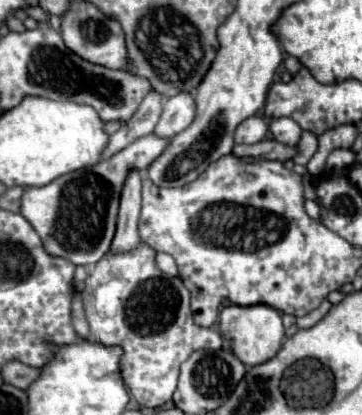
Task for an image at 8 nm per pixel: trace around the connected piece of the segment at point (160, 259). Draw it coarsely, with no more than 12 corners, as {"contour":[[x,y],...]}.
{"contour":[[157,252],[157,268],[169,276],[177,274],[175,260]]}

